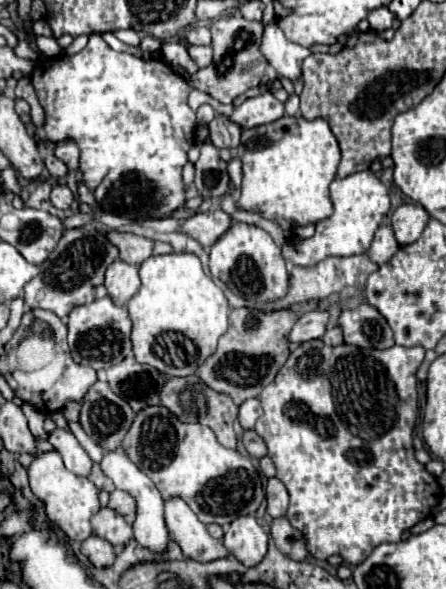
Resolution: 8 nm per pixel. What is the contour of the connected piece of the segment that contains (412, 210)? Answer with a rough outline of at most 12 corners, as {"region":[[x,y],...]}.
{"region":[[420,204],[392,214],[398,244],[416,242],[430,216]]}

